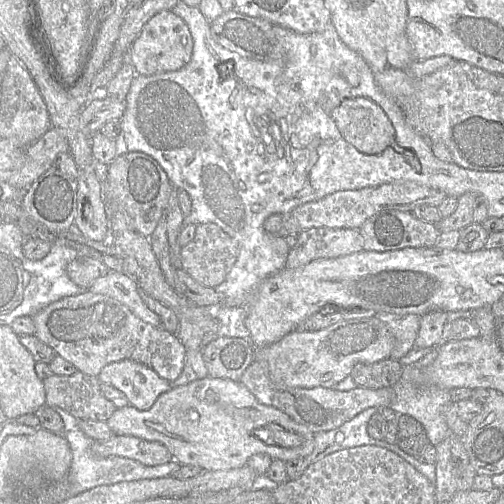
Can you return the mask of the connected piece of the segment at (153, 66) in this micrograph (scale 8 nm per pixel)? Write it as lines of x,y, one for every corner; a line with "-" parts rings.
171,10
155,14
142,28
128,51
128,61
137,75
151,76
176,71
192,57
193,39
187,24

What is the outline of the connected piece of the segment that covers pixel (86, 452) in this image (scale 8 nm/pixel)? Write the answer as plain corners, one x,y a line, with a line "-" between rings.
52,407
62,418
64,423
63,436
69,443
72,452
72,463
67,474
68,497
76,496
82,492
102,485
111,485
119,482
156,479
170,476
180,468
172,458
170,462
157,466
146,466
139,461
120,456
97,457
93,454
91,444
94,440
84,434
79,427
79,420
59,407

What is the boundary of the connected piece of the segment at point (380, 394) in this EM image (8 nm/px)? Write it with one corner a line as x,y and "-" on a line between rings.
256,359
245,370
239,381
248,388
260,403
283,411
297,423
306,426
314,434
337,429
368,408
389,407
395,397
395,391
392,387
380,389
356,387
350,391
338,391
334,388
295,388
275,385
270,379
267,362

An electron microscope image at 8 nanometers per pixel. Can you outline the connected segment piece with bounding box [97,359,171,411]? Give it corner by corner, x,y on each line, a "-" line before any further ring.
128,359
106,365
97,378
123,392
129,405
142,411
150,409
161,394
171,389
170,382
154,370

